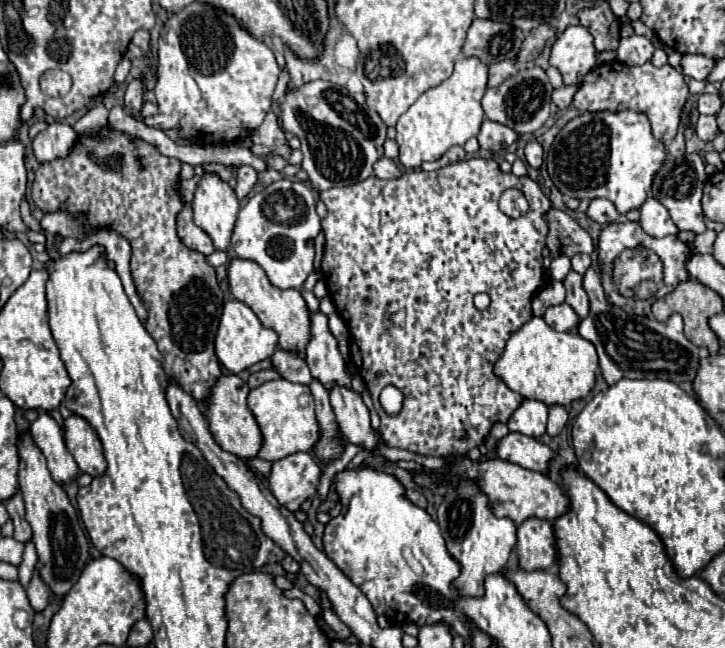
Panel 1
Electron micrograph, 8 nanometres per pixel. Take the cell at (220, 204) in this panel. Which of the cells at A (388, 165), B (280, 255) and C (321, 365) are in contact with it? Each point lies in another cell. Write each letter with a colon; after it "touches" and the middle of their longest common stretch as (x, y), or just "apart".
A: apart
B: touches (233, 229)
C: apart

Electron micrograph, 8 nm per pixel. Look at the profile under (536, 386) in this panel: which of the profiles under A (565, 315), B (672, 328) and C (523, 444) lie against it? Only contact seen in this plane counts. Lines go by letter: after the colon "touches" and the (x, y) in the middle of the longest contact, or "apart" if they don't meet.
A: touches (555, 328)
B: touches (591, 344)
C: apart

